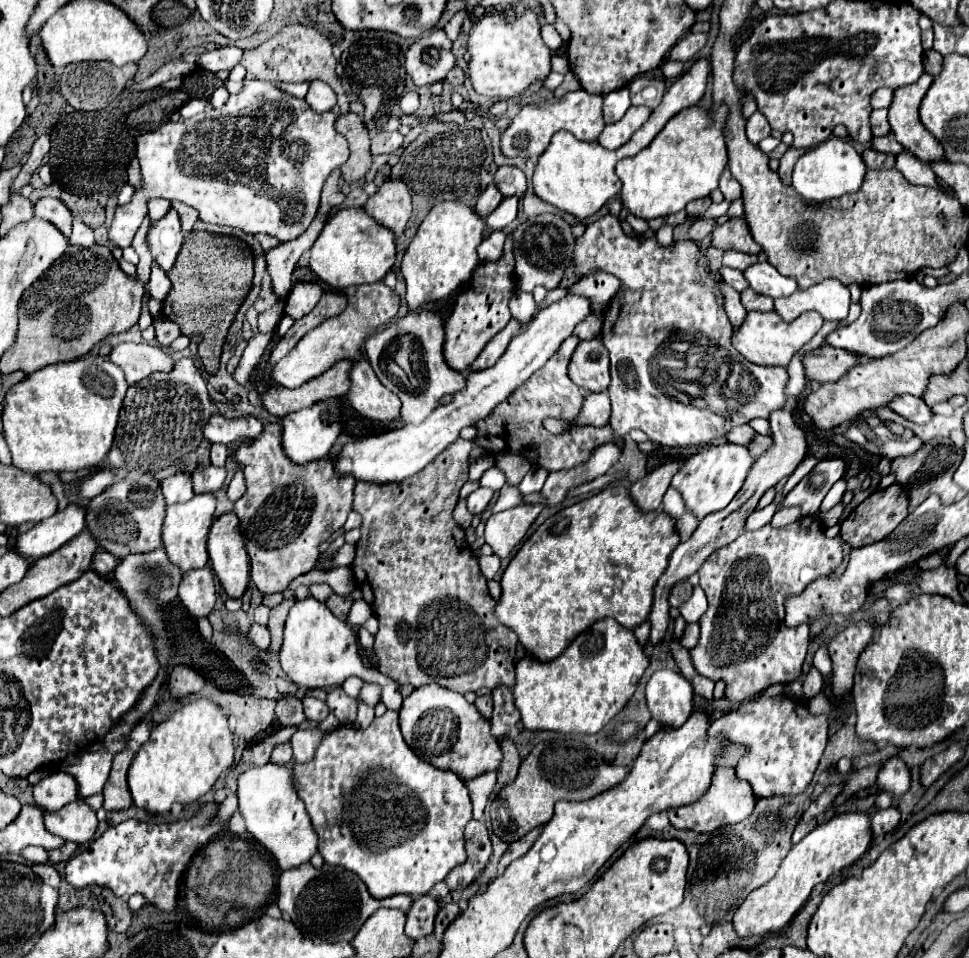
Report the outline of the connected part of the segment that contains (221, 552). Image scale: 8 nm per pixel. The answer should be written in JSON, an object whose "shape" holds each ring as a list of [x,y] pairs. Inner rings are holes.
{"shape":[[[234,512],[214,520],[208,534],[210,566],[230,598],[242,598],[250,580],[250,564]]]}

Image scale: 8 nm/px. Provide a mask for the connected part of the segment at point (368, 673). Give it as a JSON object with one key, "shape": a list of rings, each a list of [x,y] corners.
{"shape":[[[308,596],[306,600],[298,600],[294,602],[294,606],[290,608],[290,614],[286,618],[286,626],[284,626],[284,642],[280,648],[280,666],[284,670],[284,674],[304,686],[304,688],[330,688],[330,686],[340,686],[348,676],[358,676],[363,681],[374,682],[381,687],[382,704],[389,710],[399,711],[403,697],[400,694],[401,686],[398,682],[384,676],[378,669],[369,667],[362,662],[360,652],[358,652],[358,644],[356,644],[356,634],[354,630],[340,622],[324,602],[318,602],[314,596]]]}

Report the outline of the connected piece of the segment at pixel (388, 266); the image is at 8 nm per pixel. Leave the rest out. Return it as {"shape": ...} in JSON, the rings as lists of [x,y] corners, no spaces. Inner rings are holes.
{"shape":[[[344,208],[338,210],[320,232],[312,246],[310,268],[316,278],[332,288],[348,288],[360,284],[374,284],[382,280],[394,266],[396,242],[394,234],[378,224],[364,208]]]}

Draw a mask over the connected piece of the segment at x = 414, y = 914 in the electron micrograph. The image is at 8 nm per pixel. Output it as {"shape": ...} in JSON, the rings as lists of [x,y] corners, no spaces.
{"shape":[[[420,896],[412,902],[406,922],[406,934],[414,940],[434,932],[434,918],[440,910],[440,902],[434,896]]]}

